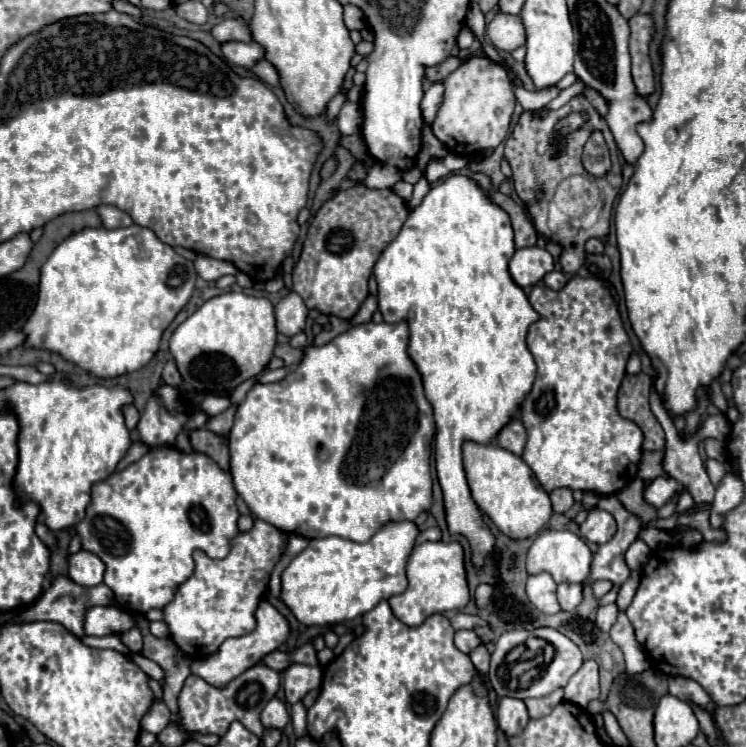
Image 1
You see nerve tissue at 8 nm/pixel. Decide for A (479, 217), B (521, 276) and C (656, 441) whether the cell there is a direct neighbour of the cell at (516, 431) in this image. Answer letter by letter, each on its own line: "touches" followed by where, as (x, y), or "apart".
A: touches (502, 427)
B: apart
C: apart

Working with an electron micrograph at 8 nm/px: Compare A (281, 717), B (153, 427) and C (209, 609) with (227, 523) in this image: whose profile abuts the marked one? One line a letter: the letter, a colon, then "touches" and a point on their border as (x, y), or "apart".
A: apart
B: touches (161, 446)
C: touches (194, 566)

